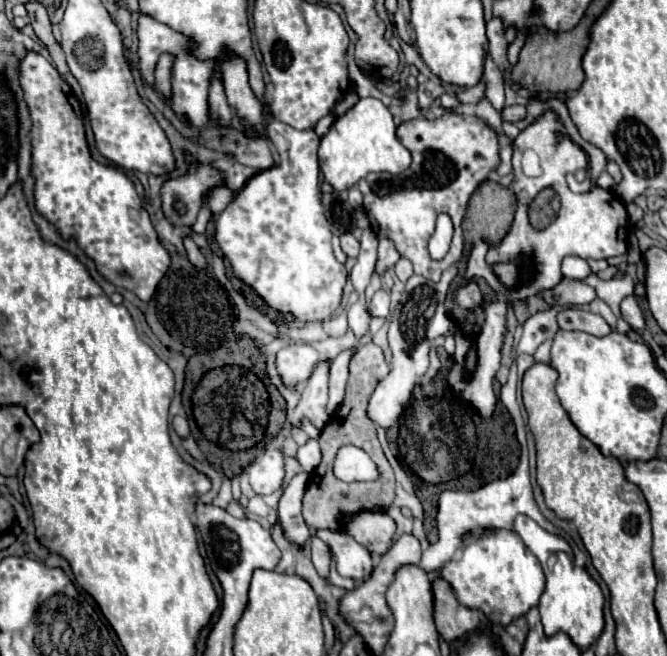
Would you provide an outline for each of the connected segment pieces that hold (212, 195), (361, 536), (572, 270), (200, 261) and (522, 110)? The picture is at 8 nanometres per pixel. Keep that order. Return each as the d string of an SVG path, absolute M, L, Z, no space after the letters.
M223 185L220 187L216 187L213 189L208 195L208 206L212 213L220 214L224 209L226 209L226 205L232 201L232 191L228 189L227 185Z
M362 513L362 517L354 517L354 521L350 521L350 529L346 529L346 533L372 555L384 555L394 541L396 523L388 513Z
M566 257L562 261L562 275L566 279L584 279L590 275L590 267L584 259L578 257Z
M186 237L186 239L184 239L184 245L186 245L186 255L188 255L188 261L190 261L190 263L194 263L196 267L206 269L206 267L208 267L208 261L206 261L206 257L200 253L200 249L196 247L196 243L194 243L190 237Z
M512 105L512 107L504 107L502 109L502 121L516 123L516 121L524 119L524 115L526 115L526 107L524 105Z

